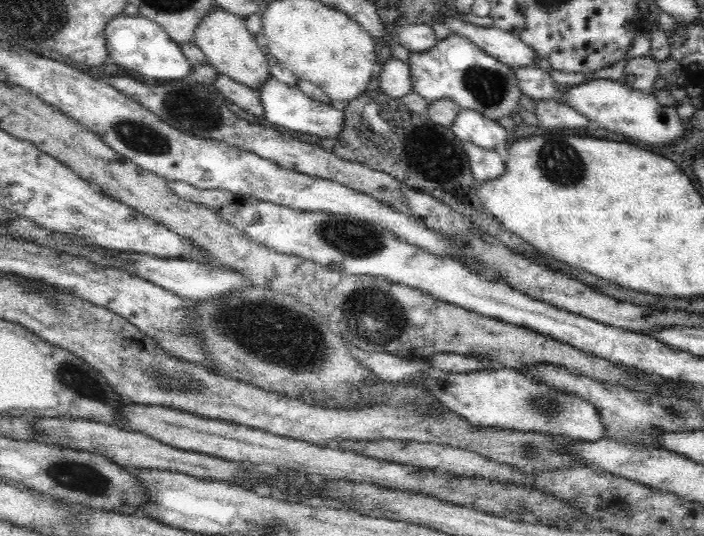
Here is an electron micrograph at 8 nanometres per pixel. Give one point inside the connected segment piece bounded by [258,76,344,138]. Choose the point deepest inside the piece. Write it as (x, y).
(287, 106)

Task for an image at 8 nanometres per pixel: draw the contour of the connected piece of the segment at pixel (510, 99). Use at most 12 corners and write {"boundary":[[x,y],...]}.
{"boundary":[[466,36],[410,52],[412,90],[494,122],[522,108],[514,70]]}

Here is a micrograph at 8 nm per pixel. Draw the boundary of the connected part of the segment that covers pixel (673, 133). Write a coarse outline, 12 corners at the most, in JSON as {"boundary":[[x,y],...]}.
{"boundary":[[588,80],[566,94],[600,128],[670,146],[686,126],[678,108],[620,80]]}

